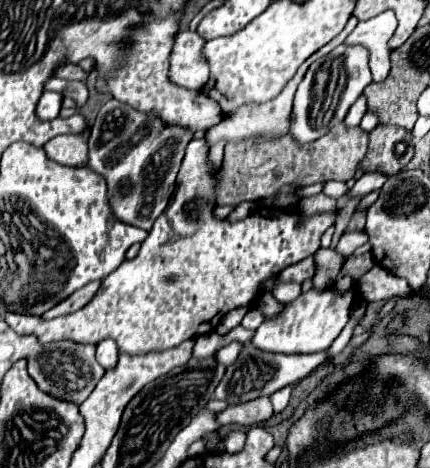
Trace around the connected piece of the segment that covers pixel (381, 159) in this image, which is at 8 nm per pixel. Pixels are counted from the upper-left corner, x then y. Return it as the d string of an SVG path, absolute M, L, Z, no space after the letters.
M379 124L369 134L369 152L361 162L365 172L379 170L383 174L401 172L413 158L413 134L411 130Z

